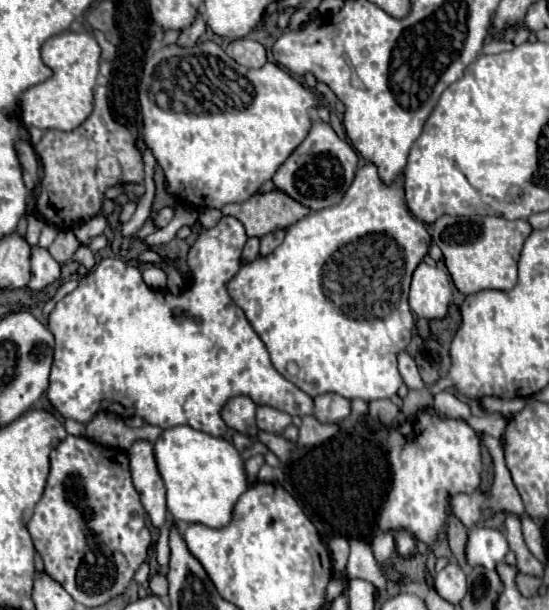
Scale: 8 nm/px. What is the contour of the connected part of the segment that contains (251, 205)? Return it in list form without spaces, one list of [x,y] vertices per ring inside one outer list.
[[[274,189],[266,195],[252,195],[244,203],[226,205],[222,213],[236,217],[244,225],[248,237],[264,237],[276,229],[292,227],[310,211],[290,199],[286,193]]]

